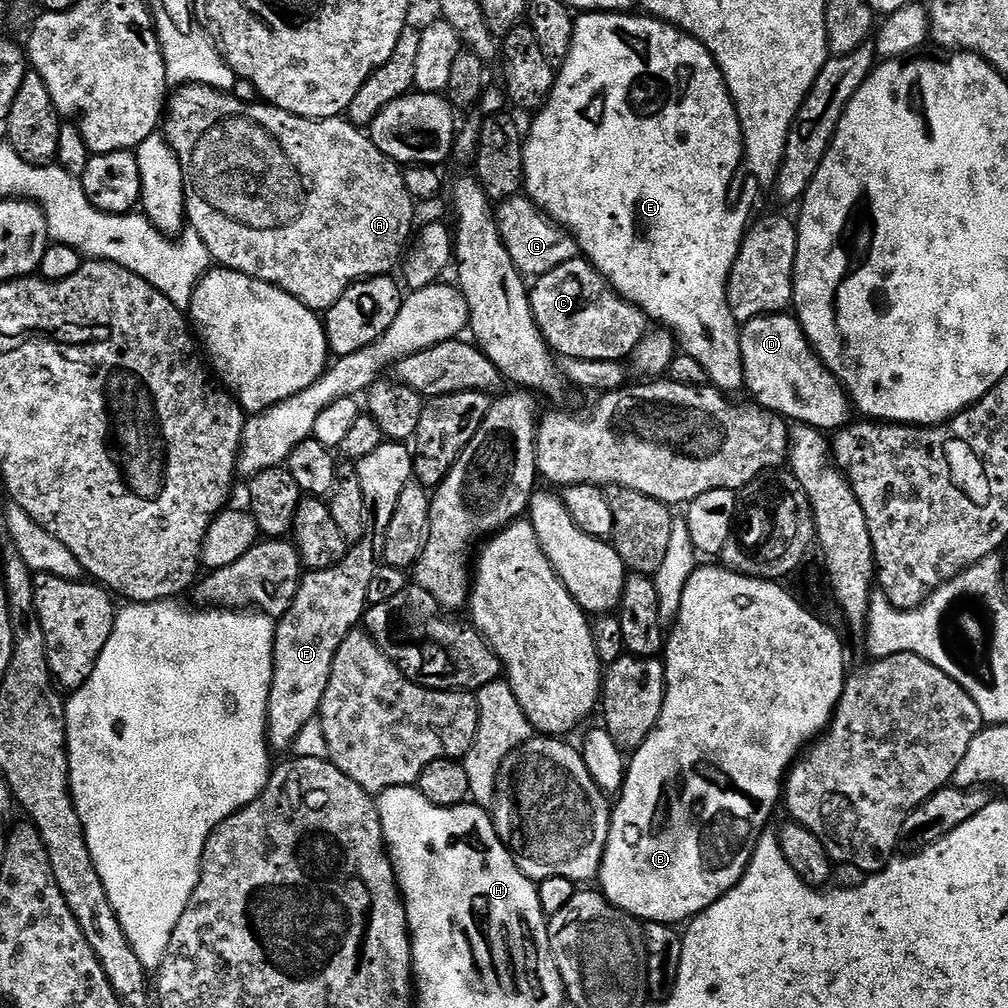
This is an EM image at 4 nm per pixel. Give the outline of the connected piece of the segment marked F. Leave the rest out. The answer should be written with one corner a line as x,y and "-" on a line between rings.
365,538
349,547
340,564
317,572
308,570
301,575
294,606
279,617
276,626
272,689
268,699
269,749
287,753
298,734
302,734
302,726
317,719
326,682
330,682
334,654
338,654
338,646
363,621
369,607
370,581
383,558
383,541

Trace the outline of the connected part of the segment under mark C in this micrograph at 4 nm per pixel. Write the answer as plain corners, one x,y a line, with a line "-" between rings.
587,258
567,261
537,277
530,295
540,333
549,349
560,358
624,362
643,342
650,328
644,311
622,299

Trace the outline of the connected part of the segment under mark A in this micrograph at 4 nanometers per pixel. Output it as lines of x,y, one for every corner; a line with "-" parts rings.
233,94
228,106
224,104
224,112
248,112
264,124
270,124
276,136
280,136
286,144
292,160
298,158
302,170
306,172
306,176
310,176
310,182
298,204
296,220
284,230
276,232
247,230
228,222
212,208
208,208
202,200
184,200
187,223
205,243
211,259
217,265
232,268
236,272
254,277
255,280
286,290
286,294
298,298
306,307
317,310
334,307
348,288
369,276
389,275
393,271
391,268
395,269
401,263
413,239
412,223
416,220
417,205
406,190
401,165
382,154
371,135
357,128
347,118
307,120
263,102
249,102
246,106
240,106
240,99
239,95

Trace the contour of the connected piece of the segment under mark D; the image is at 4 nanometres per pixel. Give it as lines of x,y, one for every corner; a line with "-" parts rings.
792,314
759,316
747,321
740,329
740,357
744,363
744,388
753,396
755,403
768,412
784,417
785,421
809,424
821,430
840,430
849,423
850,401
844,385
823,364
806,338
800,321

